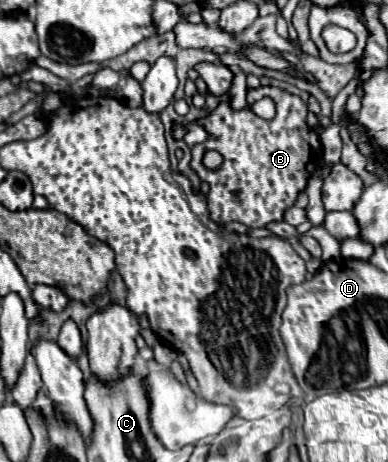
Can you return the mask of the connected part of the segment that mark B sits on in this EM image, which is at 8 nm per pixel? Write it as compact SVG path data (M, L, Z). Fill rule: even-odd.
M261 86L257 90L247 90L247 106L265 96L277 106L277 114L269 122L253 114L251 108L233 112L227 102L221 102L217 110L199 120L209 132L209 140L191 148L191 166L201 180L211 184L207 204L211 220L217 224L243 222L249 228L265 228L271 222L283 222L285 212L295 206L299 192L307 186L307 172L311 178L319 164L321 142L317 132L305 122L309 112L307 104L299 96L287 94L279 88ZM207 150L215 150L223 156L223 164L217 170L207 170L203 166L203 154Z

